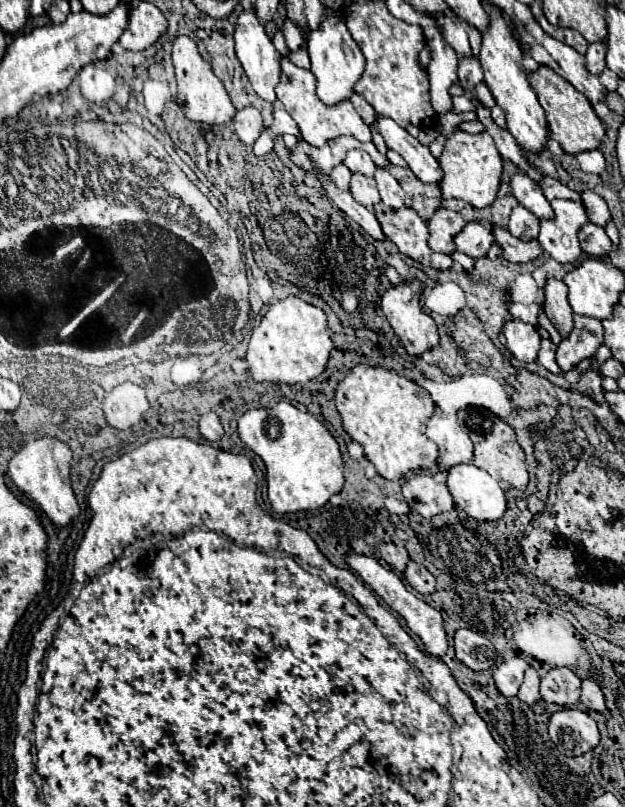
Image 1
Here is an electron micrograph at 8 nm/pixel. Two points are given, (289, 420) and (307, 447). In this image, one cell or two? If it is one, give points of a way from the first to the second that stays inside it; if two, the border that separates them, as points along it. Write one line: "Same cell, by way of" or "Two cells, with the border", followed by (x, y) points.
Same cell, by way of (297, 430)

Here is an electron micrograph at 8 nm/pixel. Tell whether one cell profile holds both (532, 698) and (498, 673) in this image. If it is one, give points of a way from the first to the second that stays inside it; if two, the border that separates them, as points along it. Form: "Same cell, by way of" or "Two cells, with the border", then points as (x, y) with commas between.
Two cells, with the border (517, 697), (517, 694), (519, 693), (519, 688), (521, 687), (521, 684), (524, 680), (525, 672), (527, 671), (527, 668), (530, 667)

